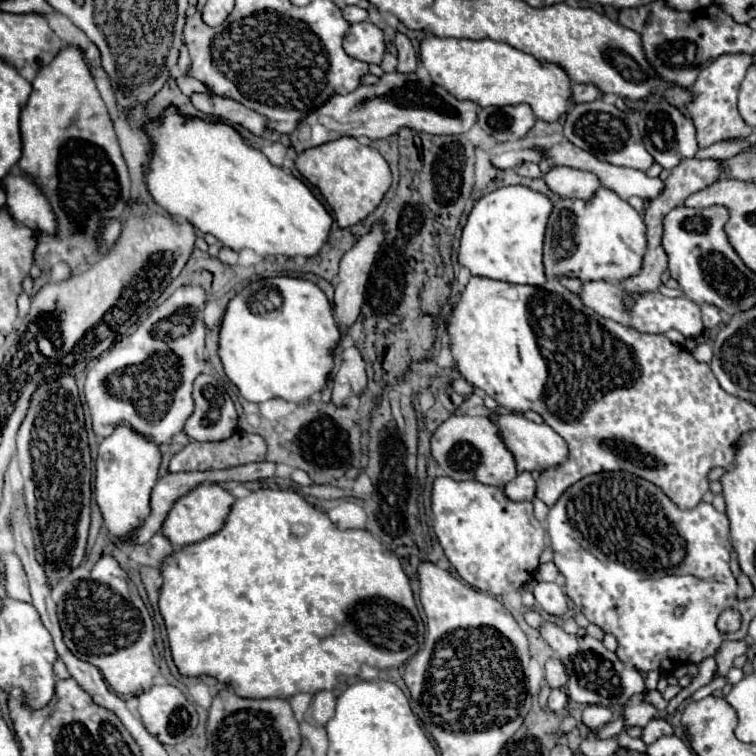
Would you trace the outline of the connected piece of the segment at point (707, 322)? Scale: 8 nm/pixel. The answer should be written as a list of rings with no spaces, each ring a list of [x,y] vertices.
[[[700,305],[700,309],[702,309],[702,323],[704,323],[704,327],[710,329],[710,331],[716,331],[720,327],[720,323],[722,323],[720,311],[716,307],[710,307],[710,305]]]

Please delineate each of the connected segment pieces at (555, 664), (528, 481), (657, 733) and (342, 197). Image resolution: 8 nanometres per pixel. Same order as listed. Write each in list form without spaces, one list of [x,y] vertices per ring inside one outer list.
[[[548,659],[546,661],[546,681],[552,689],[564,689],[568,683],[566,669],[562,667],[560,659]]]
[[[518,473],[518,477],[504,487],[504,493],[512,501],[532,501],[536,497],[536,483],[530,473]]]
[[[652,719],[652,721],[642,729],[640,739],[642,739],[646,745],[650,745],[650,743],[654,743],[658,737],[662,737],[662,735],[672,735],[672,733],[674,733],[674,729],[672,729],[672,725],[670,725],[668,721],[664,721],[664,719]]]
[[[340,137],[314,149],[306,149],[296,159],[296,169],[318,187],[322,197],[334,211],[340,227],[350,227],[370,215],[390,189],[390,167],[386,159],[372,147],[358,143],[354,137]]]

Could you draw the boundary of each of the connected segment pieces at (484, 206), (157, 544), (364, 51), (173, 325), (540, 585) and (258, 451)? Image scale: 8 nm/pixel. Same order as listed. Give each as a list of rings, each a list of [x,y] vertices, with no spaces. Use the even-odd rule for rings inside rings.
[[[524,185],[502,187],[484,195],[474,205],[462,229],[458,263],[478,277],[516,285],[542,285],[546,281],[542,271],[542,245],[550,211],[550,197]]]
[[[156,533],[148,543],[144,545],[138,545],[130,551],[130,559],[140,563],[140,565],[150,565],[150,567],[160,567],[162,559],[166,555],[170,555],[174,549],[172,549],[172,543],[162,535],[162,533]]]
[[[370,21],[354,23],[344,35],[344,51],[358,61],[380,65],[384,57],[382,31]]]
[[[182,285],[178,287],[164,303],[156,305],[146,321],[140,327],[120,339],[110,351],[96,359],[96,365],[86,375],[84,395],[92,413],[94,429],[100,431],[102,425],[118,425],[126,423],[134,427],[140,435],[154,439],[156,443],[168,443],[172,435],[180,433],[184,421],[194,411],[192,401],[192,383],[204,371],[204,341],[206,341],[206,325],[204,325],[204,307],[206,307],[206,291],[200,285]]]
[[[536,581],[532,593],[534,593],[538,605],[546,613],[550,613],[550,615],[564,615],[568,611],[568,597],[566,597],[564,589],[558,587],[556,583]]]
[[[236,431],[230,439],[216,443],[190,441],[170,461],[168,471],[210,471],[230,469],[266,459],[266,443],[260,435]]]

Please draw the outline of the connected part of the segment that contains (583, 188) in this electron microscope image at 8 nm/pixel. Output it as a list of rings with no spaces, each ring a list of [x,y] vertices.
[[[552,167],[548,175],[544,175],[548,187],[560,197],[576,197],[576,199],[592,199],[594,193],[602,187],[600,179],[594,173],[578,171],[570,167]]]

